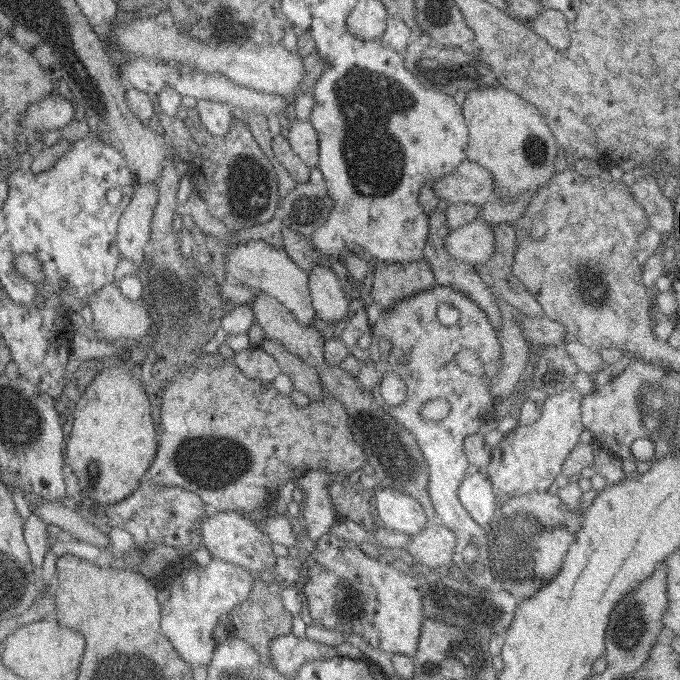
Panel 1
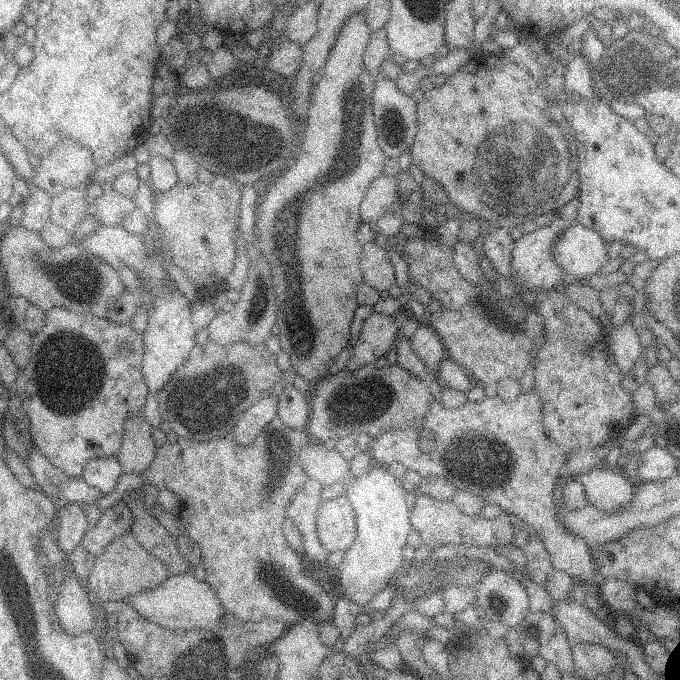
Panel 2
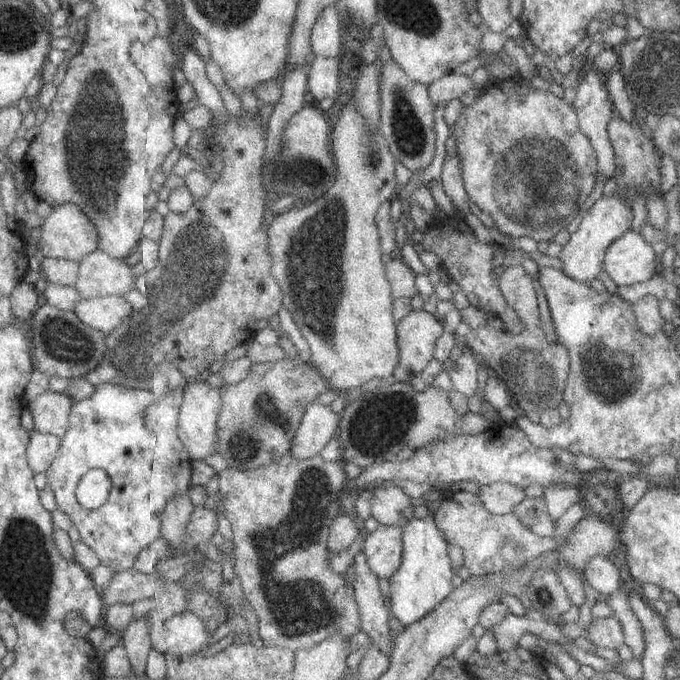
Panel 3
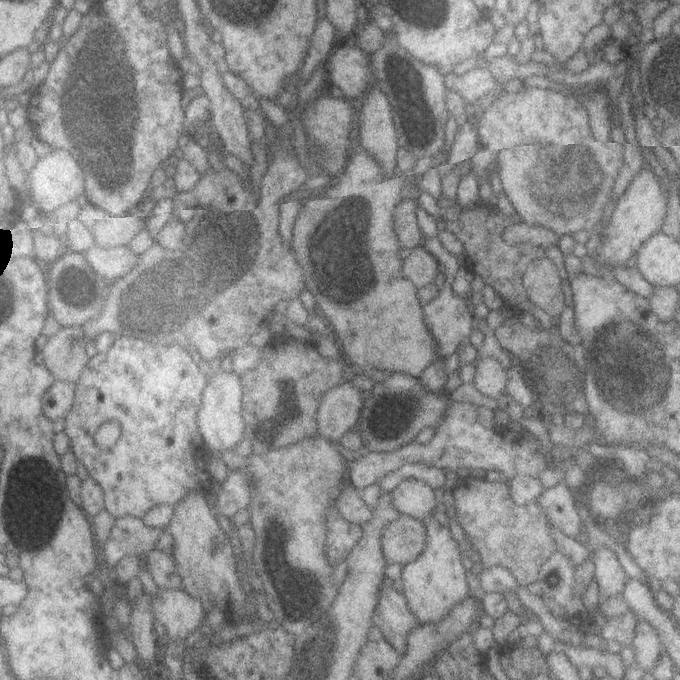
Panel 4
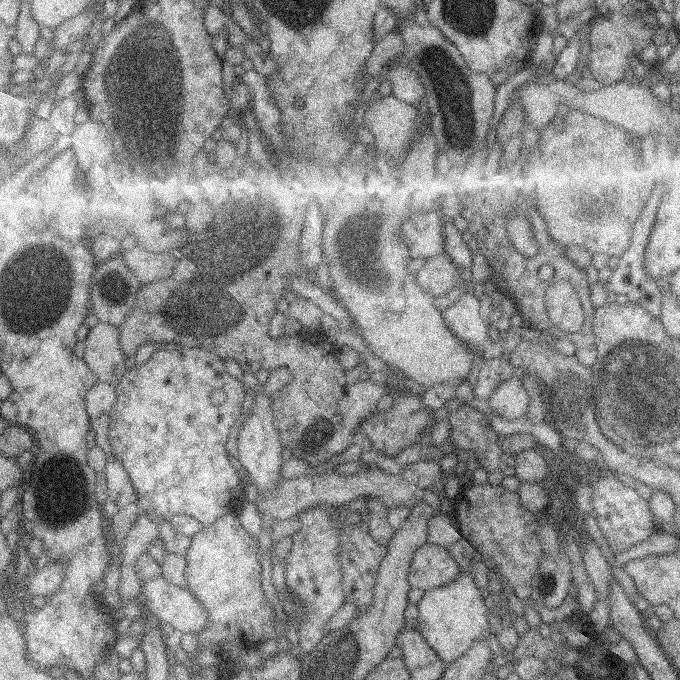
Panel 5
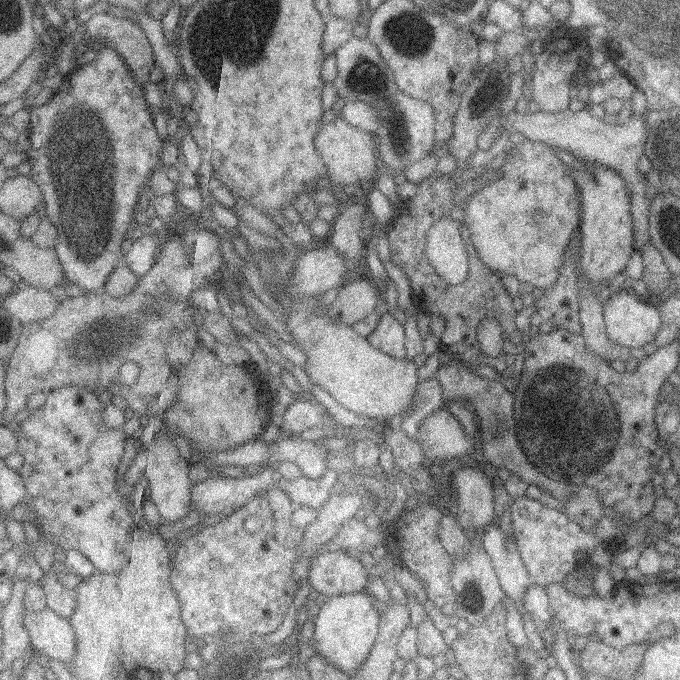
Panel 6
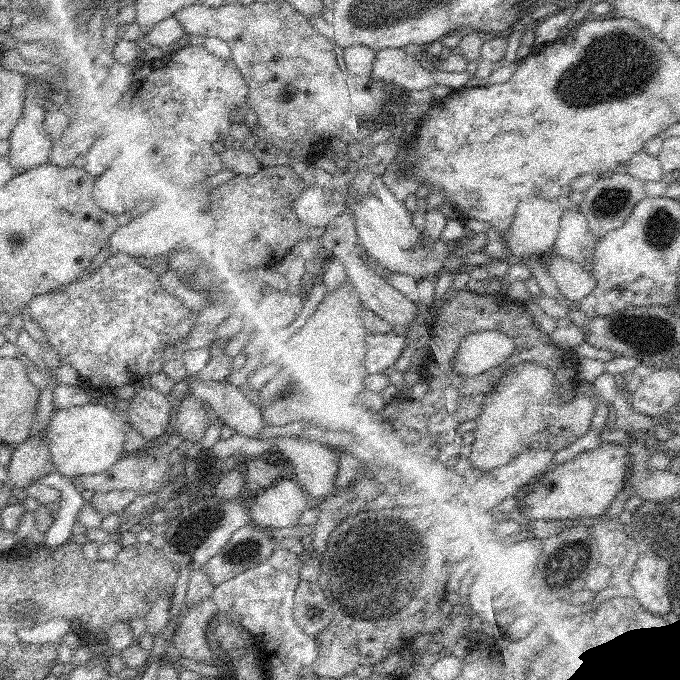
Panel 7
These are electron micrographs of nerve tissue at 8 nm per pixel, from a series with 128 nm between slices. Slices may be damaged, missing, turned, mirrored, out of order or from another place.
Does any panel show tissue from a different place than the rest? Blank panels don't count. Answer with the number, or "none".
1

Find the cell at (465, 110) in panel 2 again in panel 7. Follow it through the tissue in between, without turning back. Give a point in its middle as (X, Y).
(522, 411)

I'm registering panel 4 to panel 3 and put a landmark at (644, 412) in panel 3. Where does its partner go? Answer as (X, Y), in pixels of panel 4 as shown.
(664, 414)

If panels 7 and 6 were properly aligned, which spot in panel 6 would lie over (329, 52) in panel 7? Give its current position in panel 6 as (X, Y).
(83, 305)

